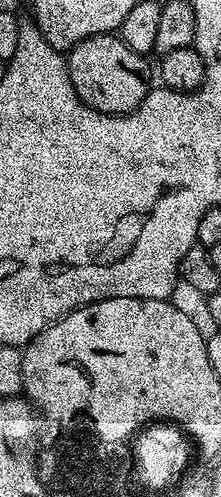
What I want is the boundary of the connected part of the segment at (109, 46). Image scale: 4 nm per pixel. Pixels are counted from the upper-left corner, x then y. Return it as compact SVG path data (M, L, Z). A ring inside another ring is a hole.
M117 34L93 35L84 41L80 41L68 52L70 64L70 76L76 93L92 109L96 109L105 115L129 115L131 111L138 110L138 106L144 101L144 97L151 91L152 67L149 67L147 56L137 55Z

